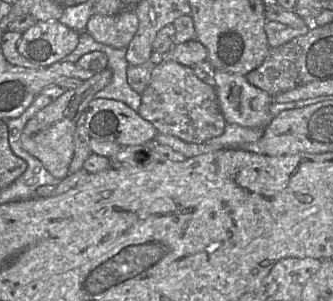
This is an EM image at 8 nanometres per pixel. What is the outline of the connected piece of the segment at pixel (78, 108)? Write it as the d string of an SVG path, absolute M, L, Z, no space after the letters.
M107 67L94 74L90 79L71 90L66 90L55 101L38 111L28 120L22 134L20 143L23 149L37 158L47 171L58 180L69 174L69 166L74 154L74 132L77 120L88 104L95 98L95 94L106 87L112 80L112 72Z

